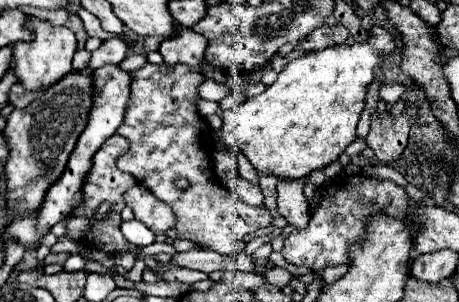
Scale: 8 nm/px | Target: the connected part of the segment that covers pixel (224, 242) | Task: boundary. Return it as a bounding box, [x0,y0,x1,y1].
[118,62,272,256]

